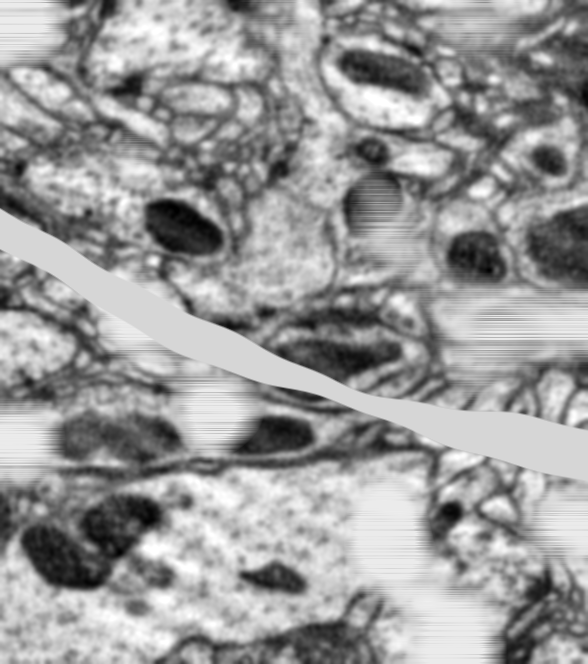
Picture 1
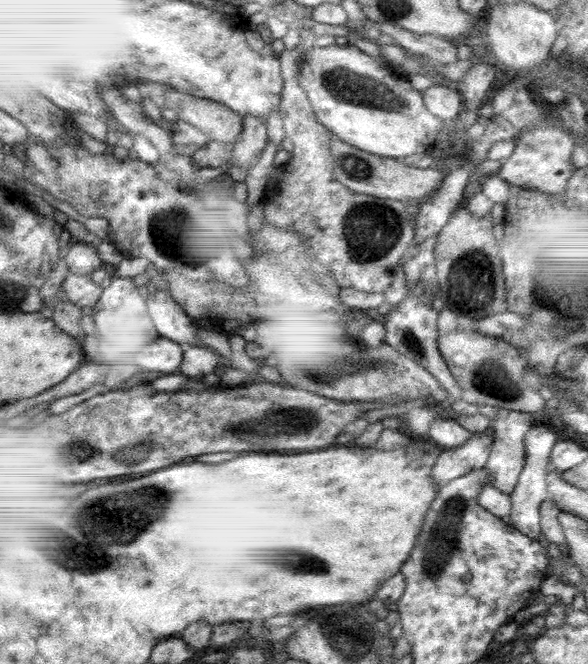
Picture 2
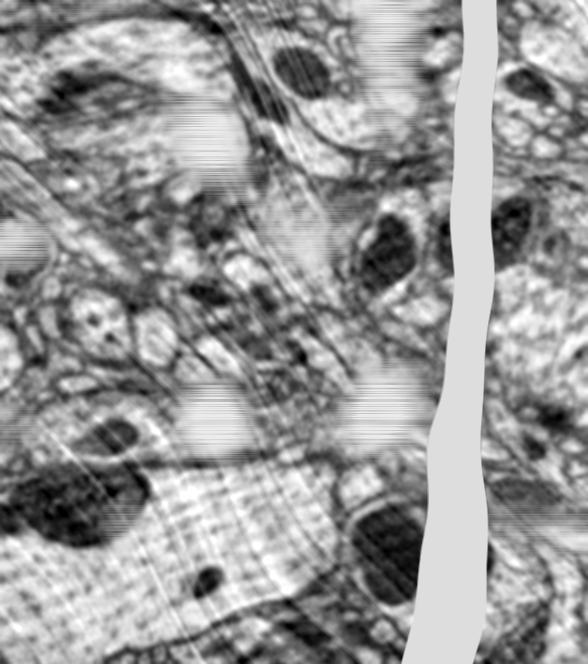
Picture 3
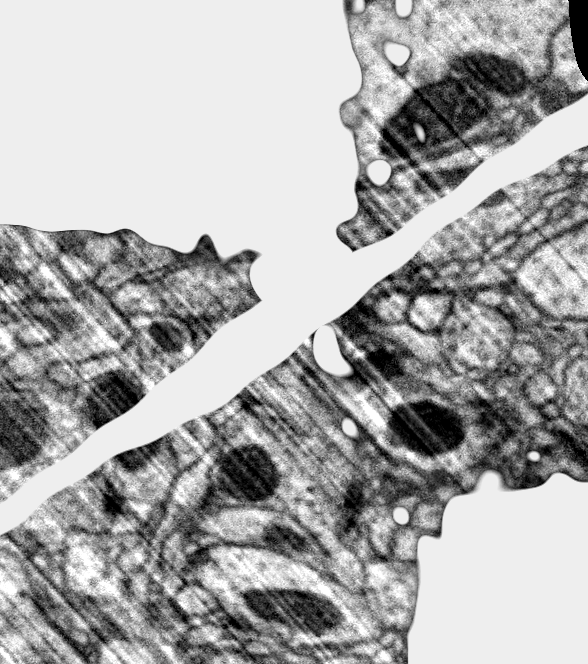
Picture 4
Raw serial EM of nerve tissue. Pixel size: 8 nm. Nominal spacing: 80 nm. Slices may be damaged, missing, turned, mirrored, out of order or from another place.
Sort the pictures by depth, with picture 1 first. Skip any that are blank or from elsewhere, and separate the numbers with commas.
1, 2, 4, 3

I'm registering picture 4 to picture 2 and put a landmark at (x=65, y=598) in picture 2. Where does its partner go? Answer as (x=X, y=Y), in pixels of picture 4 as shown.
(x=475, y=23)

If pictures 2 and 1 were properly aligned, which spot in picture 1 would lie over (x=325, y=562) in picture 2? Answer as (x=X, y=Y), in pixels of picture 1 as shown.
(x=304, y=584)

